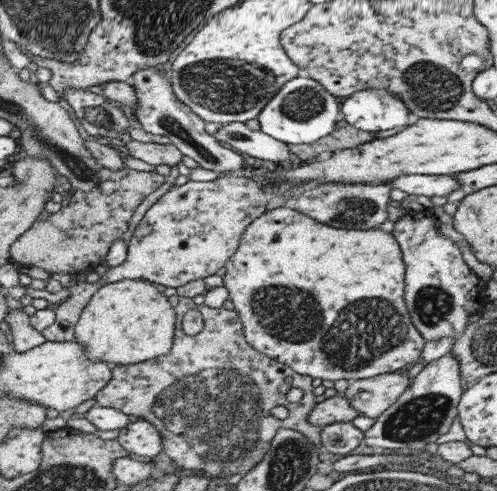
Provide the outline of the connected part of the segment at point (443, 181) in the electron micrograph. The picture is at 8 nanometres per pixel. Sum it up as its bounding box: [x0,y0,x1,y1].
[387,174,461,196]

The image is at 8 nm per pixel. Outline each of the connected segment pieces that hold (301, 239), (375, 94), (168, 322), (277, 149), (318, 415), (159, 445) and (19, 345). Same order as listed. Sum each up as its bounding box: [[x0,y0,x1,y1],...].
[[223,206,425,380],[342,89,411,132],[74,279,175,367],[213,123,292,165],[308,394,358,428],[117,418,164,458],[5,309,47,353]]

